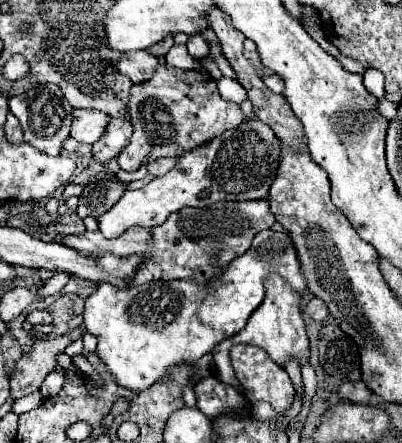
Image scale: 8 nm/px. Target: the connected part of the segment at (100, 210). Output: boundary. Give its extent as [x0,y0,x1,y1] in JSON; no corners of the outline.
[77,171,127,219]

